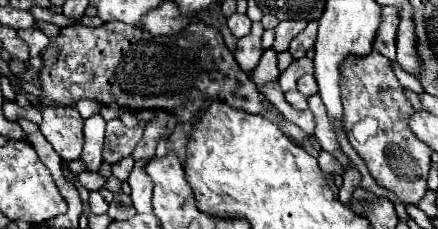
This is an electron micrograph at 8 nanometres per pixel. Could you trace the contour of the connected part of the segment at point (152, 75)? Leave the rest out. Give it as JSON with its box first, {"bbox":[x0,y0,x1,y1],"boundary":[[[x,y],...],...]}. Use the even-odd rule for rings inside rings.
{"bbox":[42,20,306,142],"boundary":[[[200,20],[190,22],[174,36],[152,36],[124,22],[106,22],[96,28],[84,24],[64,26],[58,36],[50,38],[42,60],[42,106],[74,106],[78,100],[88,98],[100,104],[118,104],[130,112],[166,110],[174,114],[178,122],[192,122],[208,100],[220,98],[232,108],[264,114],[264,118],[278,124],[282,132],[296,142],[306,136],[258,92],[226,48],[222,34]]]}

